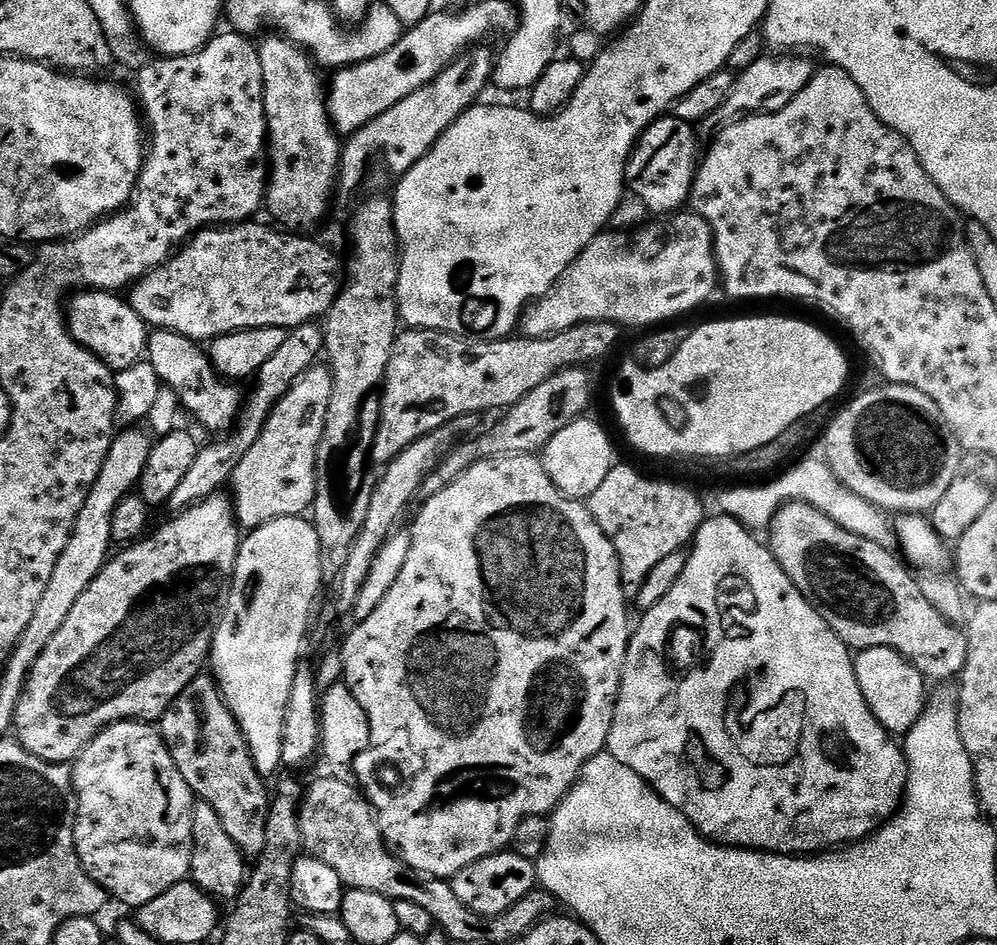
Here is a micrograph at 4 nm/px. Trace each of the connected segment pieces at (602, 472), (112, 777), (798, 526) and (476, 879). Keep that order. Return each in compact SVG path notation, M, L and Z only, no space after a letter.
M583 416L564 427L542 450L542 463L550 478L572 499L587 500L591 497L614 466L614 450L607 432L589 418Z
M119 720L117 724L112 724L104 728L97 734L88 745L81 750L71 765L72 785L76 791L76 825L74 826L74 842L76 843L76 853L90 878L98 882L107 890L109 897L120 904L125 904L129 910L135 910L146 906L146 902L154 902L158 894L166 894L170 886L178 886L185 883L192 874L192 806L194 797L192 788L182 778L170 750L166 746L163 736L160 735L159 727L142 720Z
M791 500L778 510L767 536L774 558L782 570L786 570L790 582L798 586L798 590L814 605L820 617L849 649L886 646L905 656L929 681L955 681L964 671L968 658L965 629L959 623L947 620L934 606L930 606L926 594L922 594L919 579L908 573L909 565L893 549L883 548L878 546L878 542L870 542L870 538L852 534L822 510L801 500Z
M505 850L495 852L486 858L478 858L478 862L470 862L454 874L450 881L454 895L474 914L497 916L510 910L516 903L522 902L526 894L530 894L538 886L536 879L536 861L522 858L522 854Z

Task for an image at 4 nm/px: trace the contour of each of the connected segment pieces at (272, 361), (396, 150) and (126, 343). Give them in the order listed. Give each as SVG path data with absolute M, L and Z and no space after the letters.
M319 323L303 324L288 332L286 342L278 346L278 354L273 354L266 361L266 366L262 366L262 370L256 373L254 383L251 385L252 393L249 396L247 393L232 431L223 438L213 439L216 441L209 448L201 447L198 458L194 458L185 480L175 488L174 494L170 494L166 505L167 511L170 510L169 513L175 514L193 508L206 498L217 495L223 489L220 487L223 484L225 487L231 481L234 470L238 470L242 458L246 458L246 450L250 450L250 446L258 442L270 414L276 409L277 402L314 367L319 361L316 359L319 356L321 359L323 352L324 330Z
M477 46L465 52L442 74L438 74L438 78L433 84L427 84L418 90L414 90L414 94L410 94L410 98L402 98L402 102L398 102L398 106L390 106L390 110L386 110L386 114L374 118L369 124L362 126L362 130L353 132L351 136L347 137L340 153L339 183L343 187L344 184L348 188L358 187L363 182L364 175L368 172L368 167L375 160L381 160L393 172L393 177L405 176L434 147L438 142L438 138L442 138L442 134L446 134L446 130L450 130L450 126L454 126L456 119L483 97L480 95L483 94L484 87L490 84L493 76L494 52L492 56L488 46Z
M81 290L71 297L66 308L66 319L68 330L75 340L93 352L113 373L130 370L130 366L141 363L148 355L149 325L144 323L123 295Z

